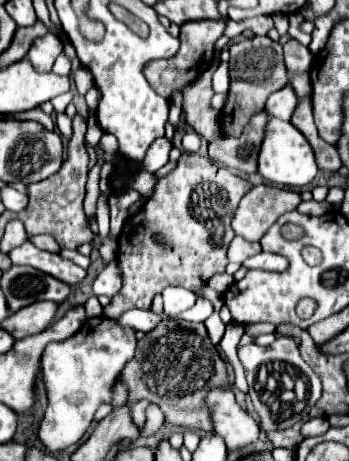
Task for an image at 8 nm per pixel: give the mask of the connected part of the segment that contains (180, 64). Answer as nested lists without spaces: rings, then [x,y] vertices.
[[[189,21],[185,25],[181,25],[181,49],[175,57],[171,59],[157,59],[157,61],[149,61],[143,67],[143,75],[147,77],[149,85],[159,93],[165,95],[167,99],[173,93],[183,93],[187,85],[191,85],[199,73],[203,73],[211,61],[213,61],[213,53],[215,53],[215,41],[223,35],[225,31],[225,21]]]

